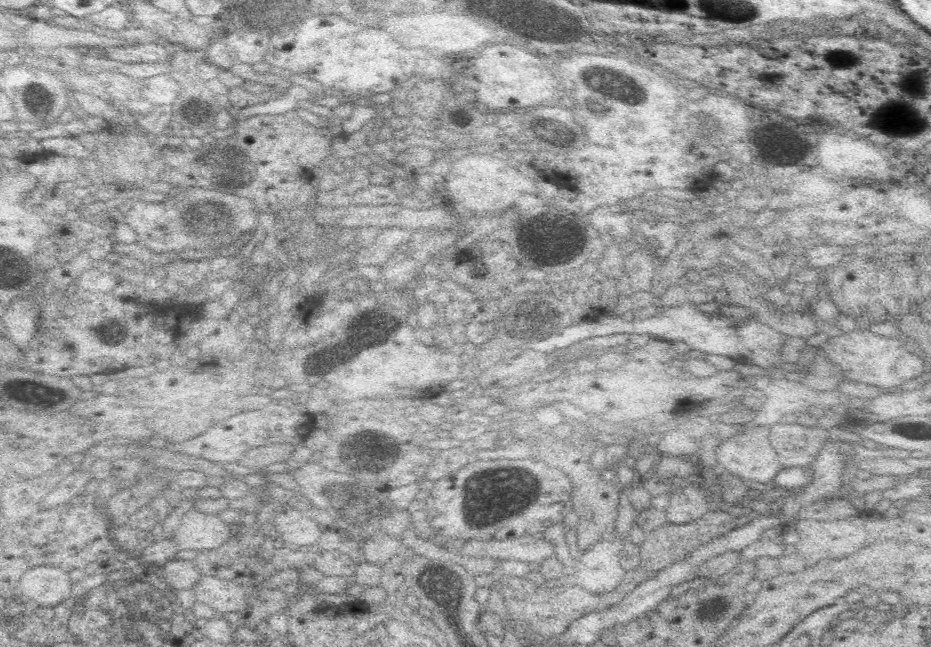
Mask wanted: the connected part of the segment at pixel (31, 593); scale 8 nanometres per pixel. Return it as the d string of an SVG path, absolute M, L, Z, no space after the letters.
M56 566L30 568L20 578L20 592L40 606L56 606L70 594L68 574Z

